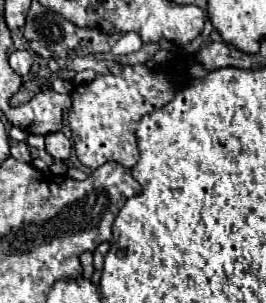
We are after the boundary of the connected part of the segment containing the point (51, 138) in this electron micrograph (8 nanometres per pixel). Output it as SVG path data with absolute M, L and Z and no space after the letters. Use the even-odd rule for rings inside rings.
M49 133L45 137L45 149L47 153L53 157L53 159L59 159L59 161L67 161L69 159L69 153L71 153L71 141L61 133Z

